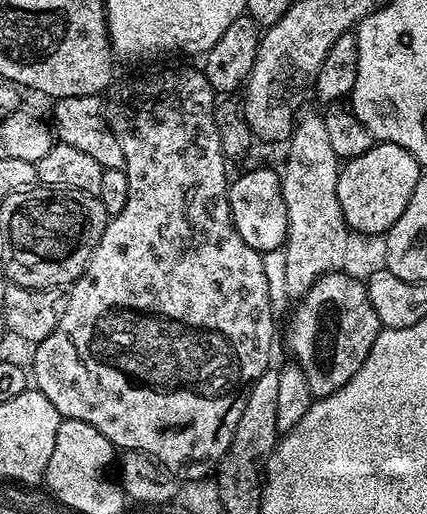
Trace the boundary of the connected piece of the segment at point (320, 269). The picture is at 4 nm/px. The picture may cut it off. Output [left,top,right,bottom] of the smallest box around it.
[280,112,350,300]

